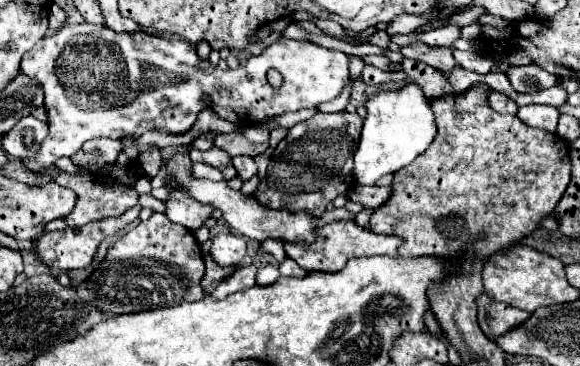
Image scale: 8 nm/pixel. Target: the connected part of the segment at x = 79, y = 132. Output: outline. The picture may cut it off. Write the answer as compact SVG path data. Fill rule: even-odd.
M75 24L75 26L63 26L57 30L57 34L43 38L39 46L33 46L21 60L21 72L37 78L45 90L45 108L47 108L47 122L49 122L49 134L39 150L39 158L23 160L33 172L39 172L41 168L53 164L59 156L73 156L87 140L91 138L113 138L119 140L127 134L141 136L147 130L165 130L165 132L187 132L193 122L197 120L197 114L205 108L201 102L201 94L211 96L211 110L241 126L249 126L251 122L259 124L265 118L279 116L289 110L301 110L301 108L315 108L321 102L329 102L341 94L341 90L347 86L349 80L349 58L343 52L327 50L311 42L297 42L289 38L279 38L271 46L265 48L261 56L249 58L245 66L239 66L235 70L221 70L219 66L213 66L209 60L199 60L197 52L187 44L185 40L167 40L159 38L149 32L135 32L135 34L117 34L111 28L103 24ZM277 68L283 76L283 84L279 88L269 86L267 82L267 70Z

